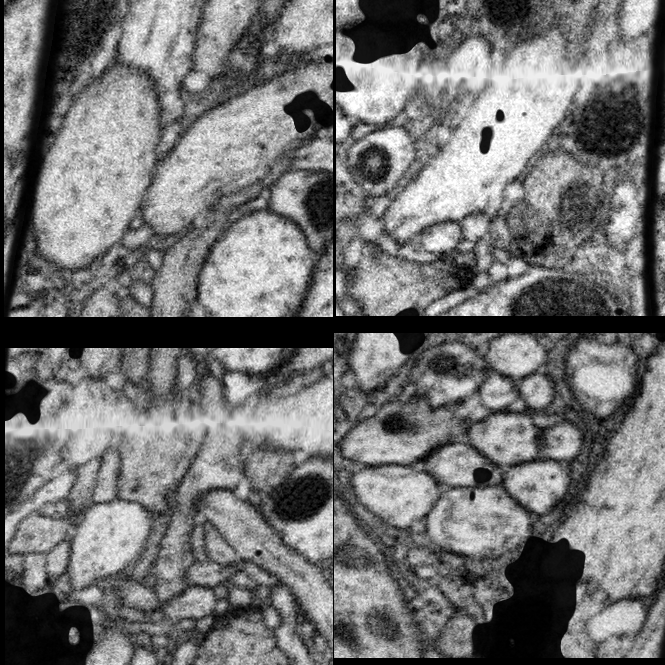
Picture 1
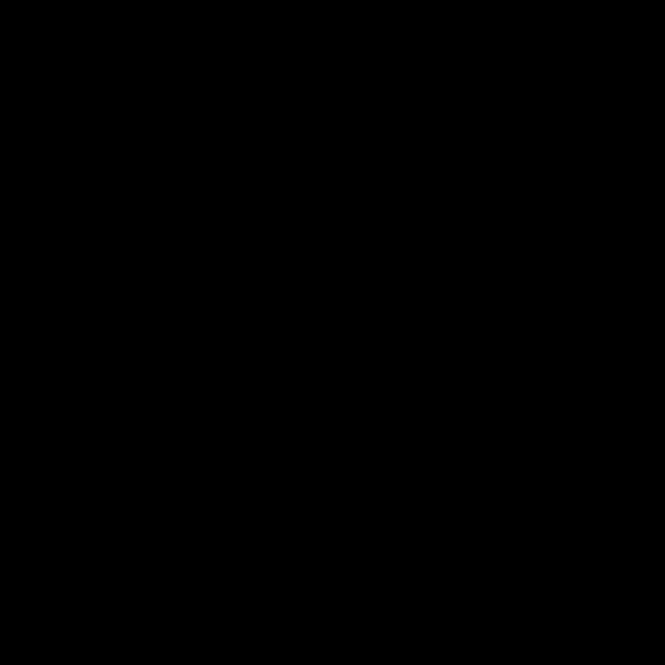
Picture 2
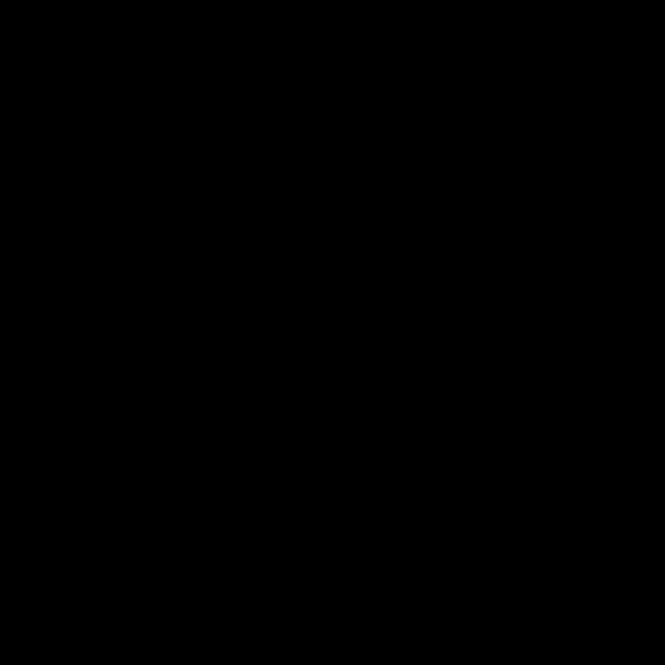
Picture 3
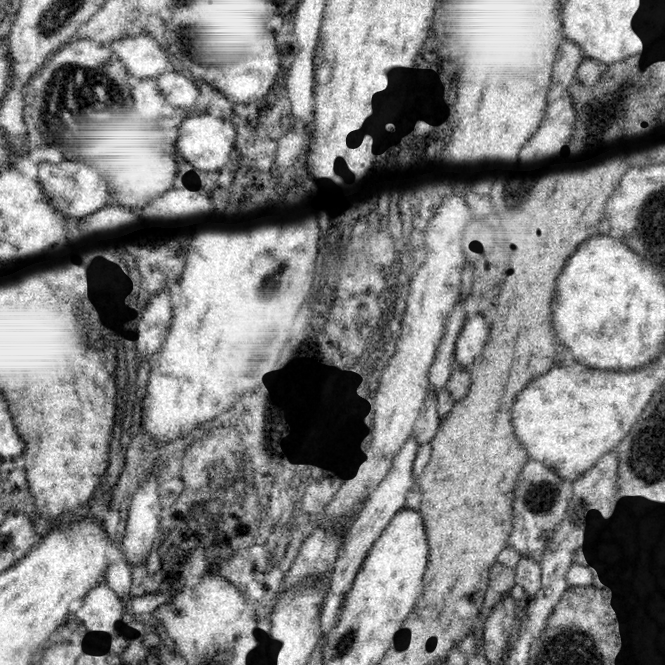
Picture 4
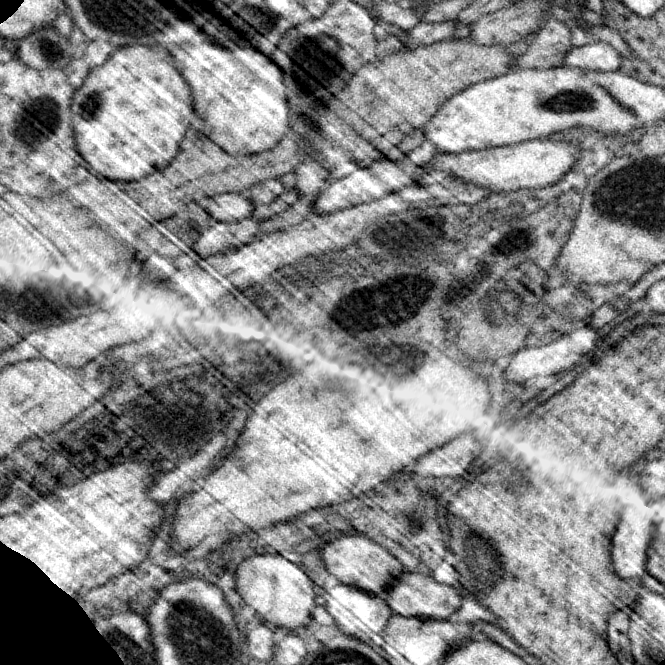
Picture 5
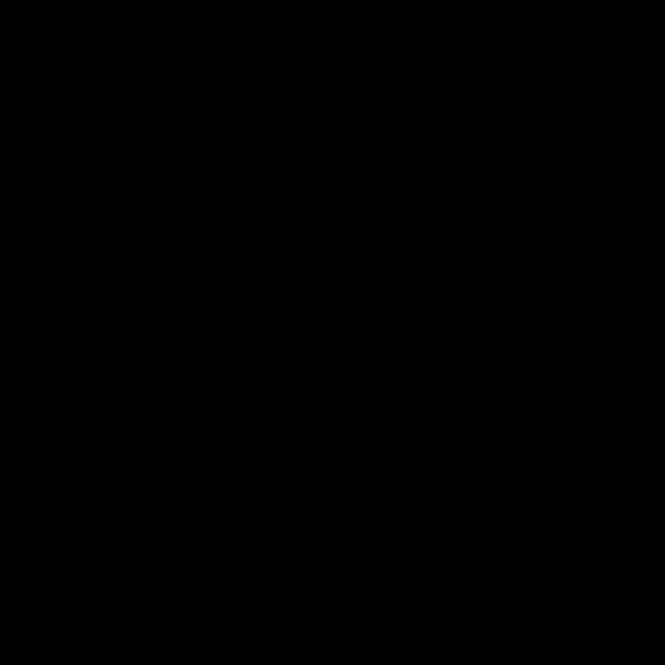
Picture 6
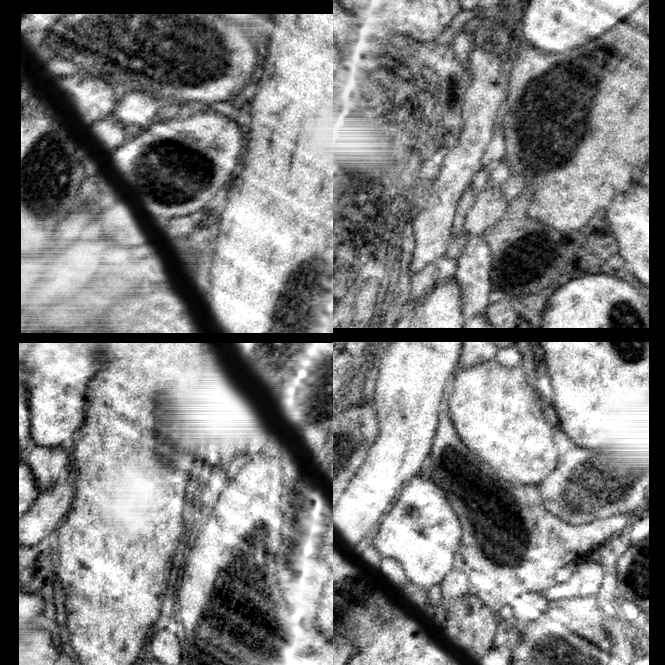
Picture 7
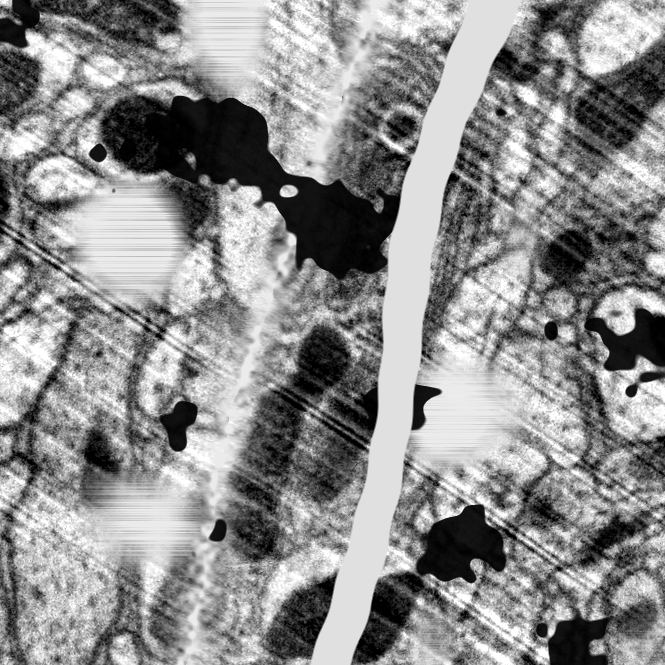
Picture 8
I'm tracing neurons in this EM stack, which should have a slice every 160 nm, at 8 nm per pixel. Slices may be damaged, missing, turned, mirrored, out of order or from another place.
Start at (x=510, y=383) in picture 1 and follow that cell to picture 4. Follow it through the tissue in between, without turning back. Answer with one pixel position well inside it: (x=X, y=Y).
(x=147, y=100)

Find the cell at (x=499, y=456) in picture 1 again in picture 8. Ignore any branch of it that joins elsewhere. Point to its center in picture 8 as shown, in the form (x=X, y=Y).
(x=57, y=181)

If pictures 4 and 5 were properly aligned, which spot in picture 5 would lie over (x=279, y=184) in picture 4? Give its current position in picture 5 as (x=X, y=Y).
(x=247, y=506)

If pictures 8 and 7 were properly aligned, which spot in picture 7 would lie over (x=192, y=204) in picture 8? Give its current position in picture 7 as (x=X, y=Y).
(x=208, y=243)

